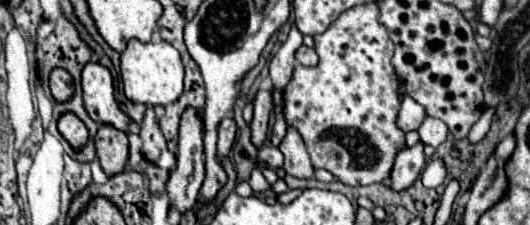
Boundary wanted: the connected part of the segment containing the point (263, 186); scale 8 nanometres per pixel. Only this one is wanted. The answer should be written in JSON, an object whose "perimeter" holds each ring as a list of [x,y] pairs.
{"perimeter":[[[252,169],[252,175],[250,175],[250,187],[254,189],[254,193],[266,193],[270,189],[270,183],[266,181],[266,177],[260,173],[260,169]]]}

